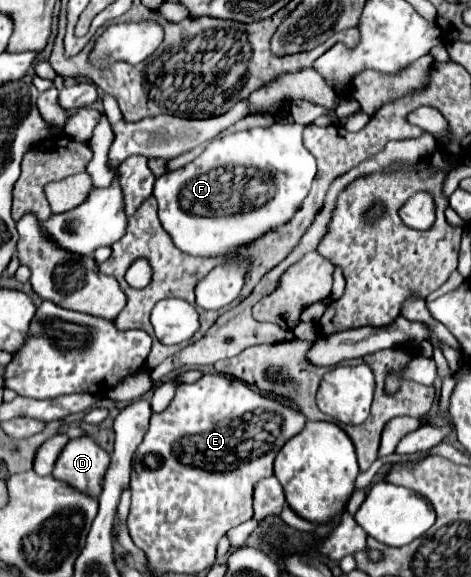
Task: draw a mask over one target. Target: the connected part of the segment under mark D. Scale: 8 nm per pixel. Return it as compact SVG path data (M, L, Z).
M91 436L73 438L61 452L53 476L91 498L97 498L103 490L101 480L107 472L109 460L109 452L97 446Z

